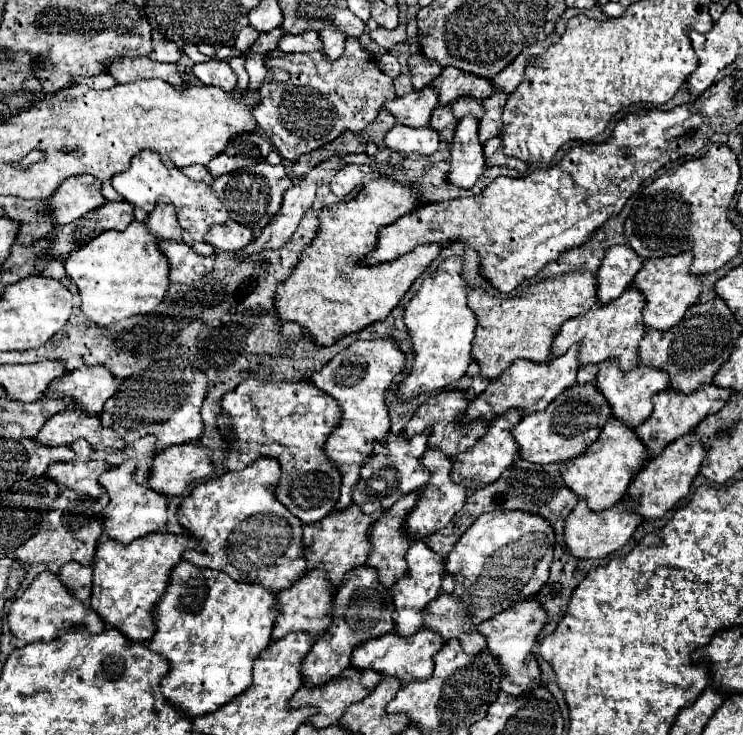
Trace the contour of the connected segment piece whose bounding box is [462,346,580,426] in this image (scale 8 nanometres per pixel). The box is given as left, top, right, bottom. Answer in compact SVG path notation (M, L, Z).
M570 346L568 352L560 358L552 358L550 364L536 364L528 360L516 360L500 378L492 380L488 388L476 396L468 410L464 412L462 424L470 424L472 420L494 420L502 414L506 414L510 408L520 410L522 414L534 414L544 410L558 394L562 394L566 388L570 388L576 382L576 372L578 372L578 346Z

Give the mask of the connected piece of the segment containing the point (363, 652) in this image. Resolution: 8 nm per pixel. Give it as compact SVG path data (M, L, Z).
M418 630L414 636L402 638L398 634L390 634L390 636L380 636L376 640L368 640L360 646L356 646L356 650L352 652L352 662L350 666L356 670L376 670L384 676L392 676L398 678L400 682L416 682L416 680L428 680L432 676L434 670L434 662L432 656L444 646L442 638L430 630Z

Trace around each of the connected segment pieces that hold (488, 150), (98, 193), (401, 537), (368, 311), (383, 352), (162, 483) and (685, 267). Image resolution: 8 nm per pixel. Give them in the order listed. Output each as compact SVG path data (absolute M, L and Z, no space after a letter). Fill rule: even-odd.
M494 136L492 140L488 140L484 144L484 158L488 162L488 166L506 166L508 156L504 156L504 152L500 150L500 138Z
M80 174L66 178L48 202L56 224L68 224L102 206L106 198L102 196L102 182L98 178Z
M408 494L404 498L400 498L390 510L386 510L382 514L382 518L378 518L372 528L368 530L368 542L372 546L370 554L368 554L368 560L366 560L366 566L372 566L376 572L378 572L378 578L382 582L384 588L390 588L398 578L402 578L402 574L406 572L406 550L410 546L410 540L406 538L406 530L404 530L404 518L408 516L408 512L412 510L412 506L416 506L416 500L418 500L418 494Z
M390 178L370 180L354 200L322 208L314 240L304 248L298 266L280 282L274 294L278 326L284 322L302 324L316 346L330 346L348 334L360 332L372 322L384 320L400 302L412 282L428 268L444 246L424 244L412 252L378 266L360 266L360 260L374 250L378 230L418 208L418 192Z
M392 338L358 340L340 354L336 354L324 368L314 372L310 378L310 382L316 388L324 390L328 396L332 396L342 410L342 420L324 446L328 460L332 462L332 466L336 466L336 470L340 470L342 476L336 510L344 510L350 506L352 488L356 486L362 462L372 454L372 446L376 442L386 442L390 434L390 418L384 396L394 376L402 372L404 360L404 354L400 352L398 344L392 342Z
M196 442L170 446L156 454L150 470L148 486L166 496L180 496L194 480L202 480L212 472L210 450Z
M686 252L642 262L642 268L636 274L636 278L630 282L630 288L640 290L646 300L646 306L642 310L644 326L654 328L654 330L662 330L662 332L670 330L674 324L680 322L684 312L692 304L696 304L702 286L698 282L698 276L690 274L690 264L692 264L692 254L686 254Z

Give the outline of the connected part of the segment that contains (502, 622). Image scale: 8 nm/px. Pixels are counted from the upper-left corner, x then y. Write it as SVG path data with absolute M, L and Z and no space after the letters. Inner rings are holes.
M524 600L516 602L512 608L484 620L478 630L486 638L486 652L492 654L492 658L498 658L500 670L502 670L502 680L500 680L500 690L510 694L510 696L520 696L526 692L532 692L534 688L540 686L540 668L538 662L532 656L532 646L536 644L536 636L542 630L546 622L546 612L536 600Z

